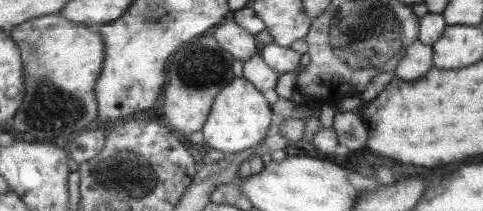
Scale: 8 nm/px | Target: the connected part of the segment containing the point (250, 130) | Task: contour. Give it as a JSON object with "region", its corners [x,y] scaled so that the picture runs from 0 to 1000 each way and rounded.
{"region":[[[484,360],[476,398],[443,464],[441,521],[420,607],[420,640],[439,706],[489,725],[542,673],[565,573],[563,517],[542,436],[505,360]]]}

